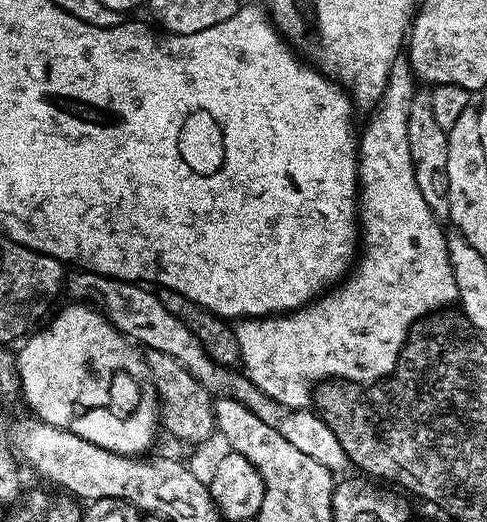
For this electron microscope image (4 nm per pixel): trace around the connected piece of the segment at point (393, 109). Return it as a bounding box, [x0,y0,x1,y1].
[233,53,458,408]

